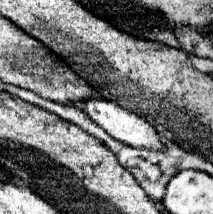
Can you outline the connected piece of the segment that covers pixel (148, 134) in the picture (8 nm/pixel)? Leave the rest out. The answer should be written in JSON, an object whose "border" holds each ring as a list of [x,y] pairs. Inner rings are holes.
{"border":[[[90,98],[82,104],[82,110],[112,138],[124,144],[146,150],[164,150],[164,142],[150,122],[138,114],[132,114],[130,110],[124,110],[122,106],[116,106],[114,102]]]}

